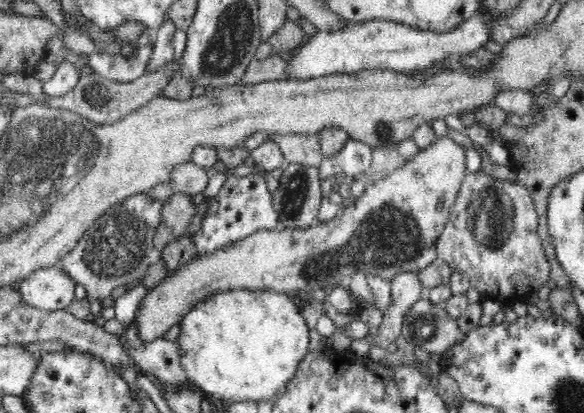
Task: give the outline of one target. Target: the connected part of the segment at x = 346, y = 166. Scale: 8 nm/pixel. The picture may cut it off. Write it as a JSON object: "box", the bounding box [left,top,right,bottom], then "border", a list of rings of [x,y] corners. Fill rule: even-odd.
{"box":[318,138,373,182],"border":[[[349,138],[341,153],[323,159],[323,162],[318,166],[319,180],[323,182],[329,176],[339,174],[354,178],[371,166],[372,157],[373,148],[368,143]]]}

